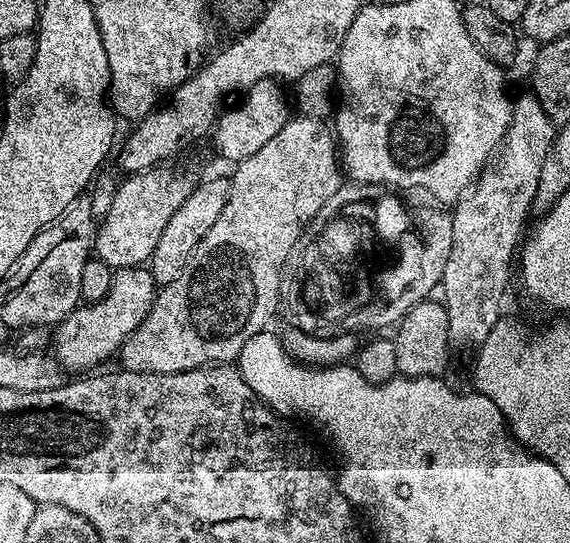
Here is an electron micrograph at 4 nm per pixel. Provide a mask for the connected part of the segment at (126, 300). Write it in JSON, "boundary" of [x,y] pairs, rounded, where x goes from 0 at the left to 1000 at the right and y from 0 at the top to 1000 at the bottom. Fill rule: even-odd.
{"boundary":[[[226,490],[200,497],[191,541],[172,556],[139,562],[118,586],[109,587],[93,602],[95,645],[91,656],[118,685],[158,685],[177,667],[205,654],[216,630],[260,582],[270,558],[274,521],[256,490]]]}

